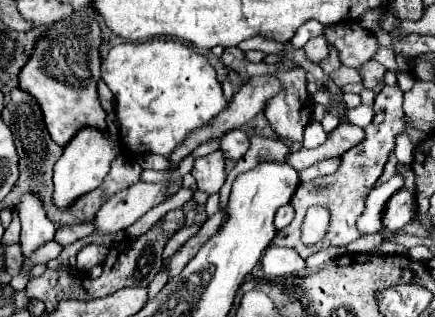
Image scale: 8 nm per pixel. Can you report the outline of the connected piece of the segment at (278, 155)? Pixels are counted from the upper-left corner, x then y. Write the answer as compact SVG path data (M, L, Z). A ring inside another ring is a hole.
M248 134L248 138L250 138L250 148L248 148L248 152L236 162L234 170L230 170L230 174L228 174L226 182L224 182L224 188L220 190L220 198L222 198L220 208L226 206L228 196L230 196L232 182L234 182L234 178L236 178L240 172L246 172L248 168L254 168L254 164L260 162L260 160L284 162L286 156L290 154L290 148L288 148L284 142L280 142L280 140L264 138L264 136L258 136L258 134Z

